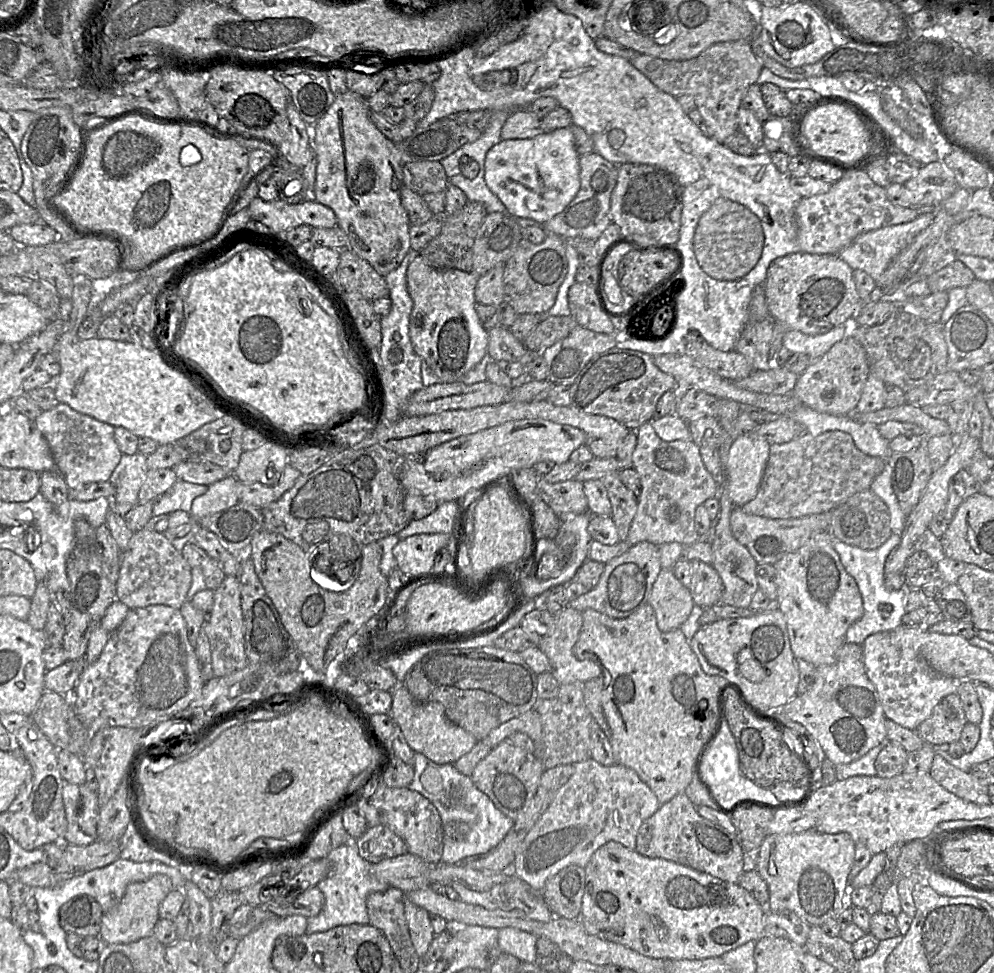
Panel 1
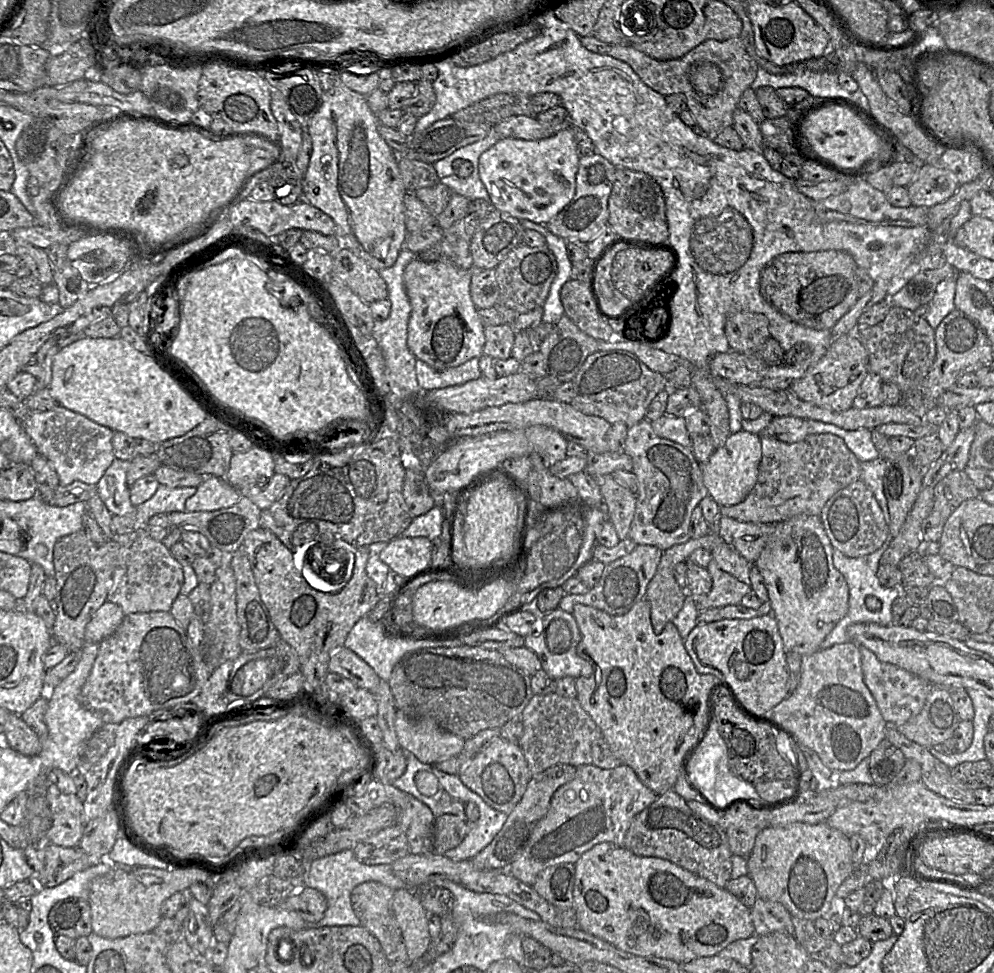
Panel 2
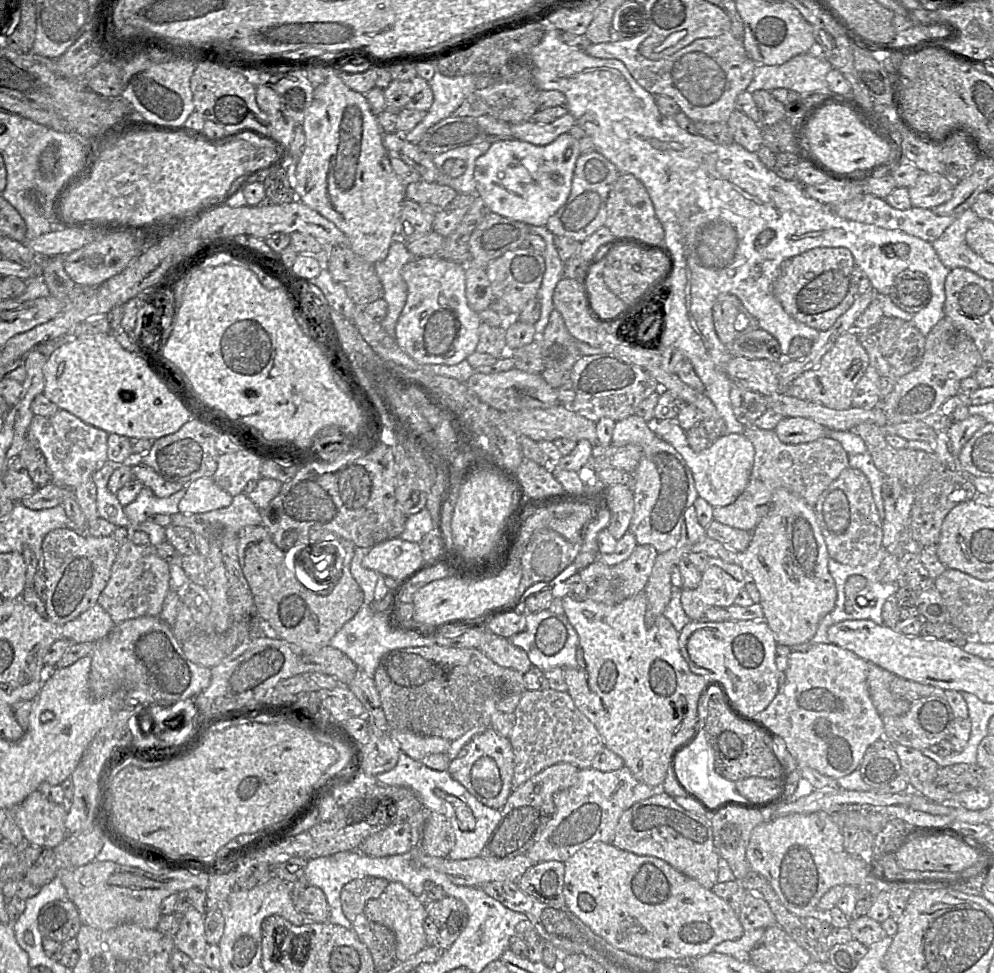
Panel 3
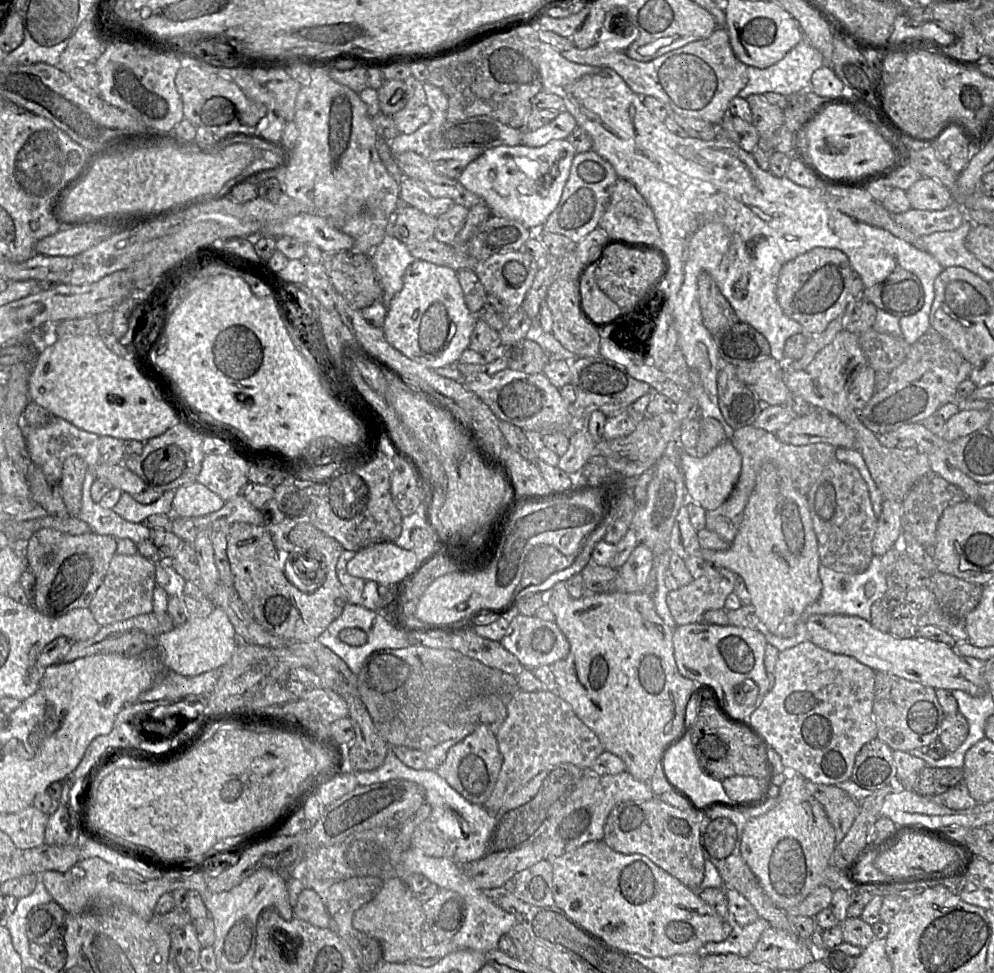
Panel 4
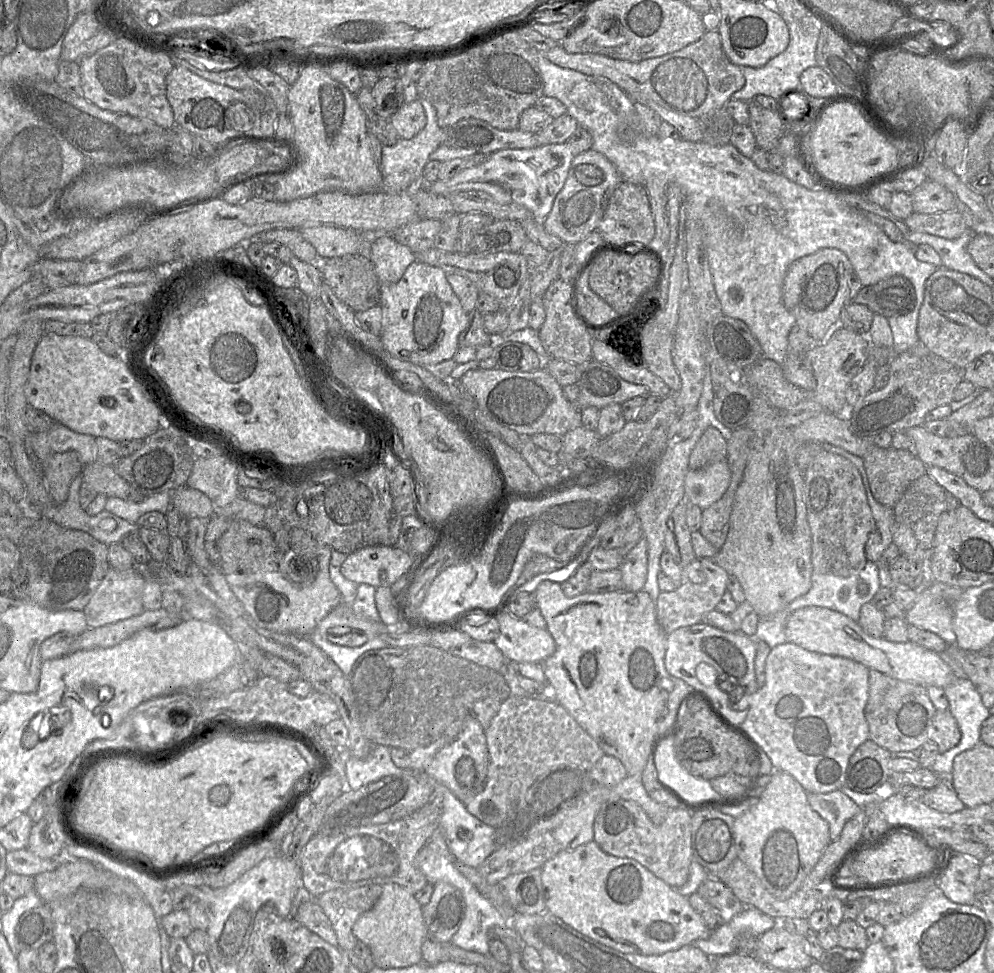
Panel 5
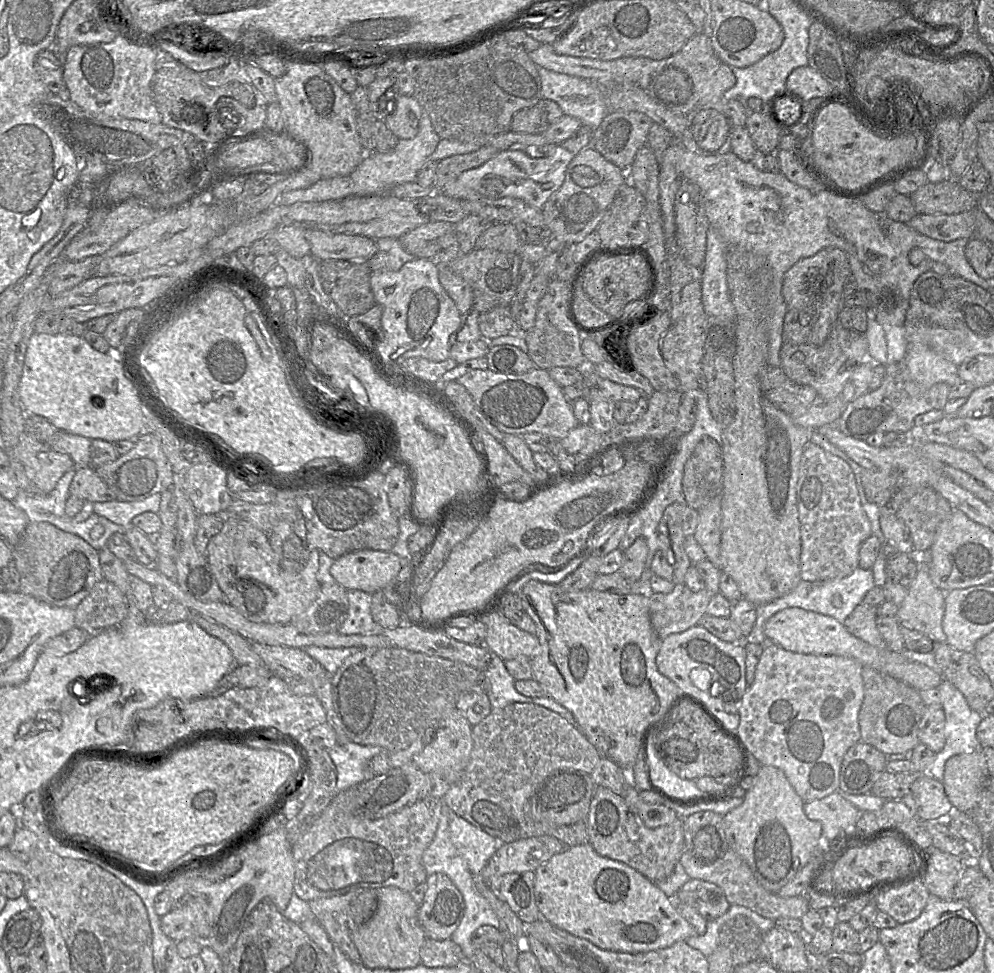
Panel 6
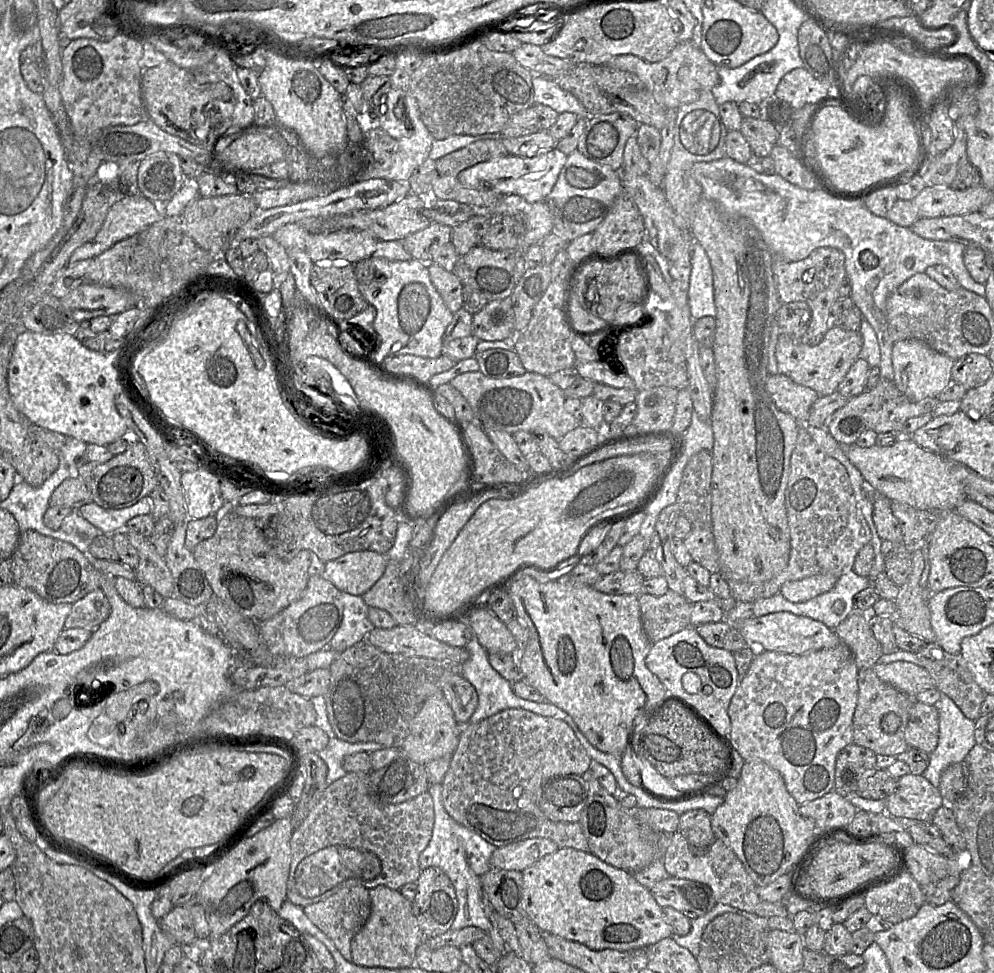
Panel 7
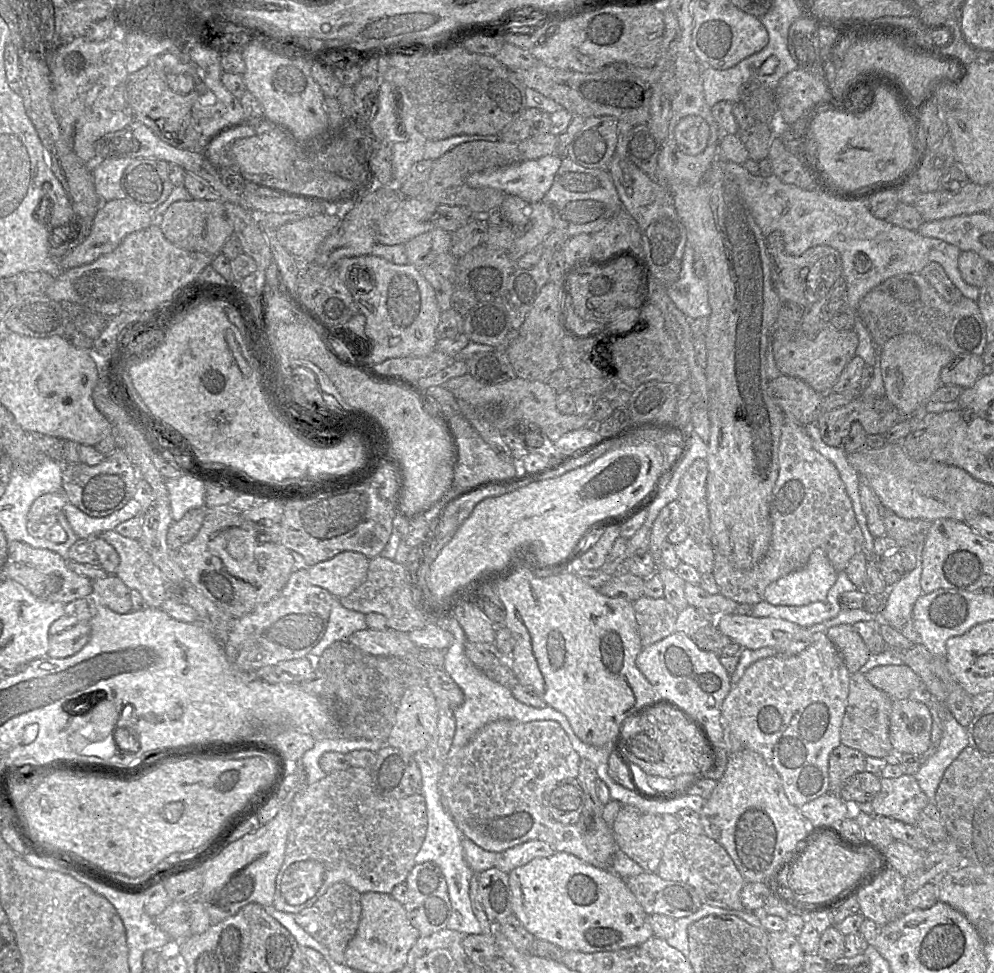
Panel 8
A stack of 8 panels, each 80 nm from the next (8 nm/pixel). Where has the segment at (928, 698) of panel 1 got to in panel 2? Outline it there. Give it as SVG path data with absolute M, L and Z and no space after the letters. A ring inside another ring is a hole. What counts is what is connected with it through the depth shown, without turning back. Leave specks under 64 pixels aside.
M860 647L864 682L872 693L881 715L889 725L899 726L917 715L933 684L894 664L880 661L865 647Z

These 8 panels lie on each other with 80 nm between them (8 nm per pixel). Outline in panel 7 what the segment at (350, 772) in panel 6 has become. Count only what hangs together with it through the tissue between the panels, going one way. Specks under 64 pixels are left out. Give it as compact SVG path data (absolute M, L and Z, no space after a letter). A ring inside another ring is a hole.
M329 737L327 746L316 752L327 765L327 785L343 777L347 772L342 763L345 757L359 752L373 752L383 749L376 742L350 743L336 737Z

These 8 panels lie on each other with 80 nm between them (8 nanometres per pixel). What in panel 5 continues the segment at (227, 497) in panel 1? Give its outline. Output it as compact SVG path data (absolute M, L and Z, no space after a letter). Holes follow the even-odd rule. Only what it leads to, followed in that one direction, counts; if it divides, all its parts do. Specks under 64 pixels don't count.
M187 486L172 492L172 506L187 519L209 519L216 514L216 508L206 494Z

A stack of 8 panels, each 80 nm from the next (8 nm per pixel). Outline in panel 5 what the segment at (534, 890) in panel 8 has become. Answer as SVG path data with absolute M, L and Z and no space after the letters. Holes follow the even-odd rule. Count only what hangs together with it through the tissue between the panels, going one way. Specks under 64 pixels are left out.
M594 841L580 845L574 850L557 853L541 867L541 870L541 880L545 891L546 911L558 917L583 935L619 952L637 955L661 955L668 951L677 950L682 946L693 944L696 940L707 939L712 933L712 930L706 926L702 917L692 908L688 897L679 894L675 888L656 877L637 861L606 854Z

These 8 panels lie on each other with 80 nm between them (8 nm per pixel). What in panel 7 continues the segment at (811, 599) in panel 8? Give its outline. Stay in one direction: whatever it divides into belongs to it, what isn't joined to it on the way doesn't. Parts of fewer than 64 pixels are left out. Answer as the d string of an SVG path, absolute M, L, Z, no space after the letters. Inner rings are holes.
M817 574L801 580L788 581L781 586L779 593L790 602L806 602L831 590L837 578L830 574Z

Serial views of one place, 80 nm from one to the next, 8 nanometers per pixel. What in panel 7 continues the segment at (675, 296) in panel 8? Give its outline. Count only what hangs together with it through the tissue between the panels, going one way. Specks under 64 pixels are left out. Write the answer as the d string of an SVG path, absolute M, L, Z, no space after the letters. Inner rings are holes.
M696 242L692 245L688 304L694 320L716 315L710 261L704 248Z

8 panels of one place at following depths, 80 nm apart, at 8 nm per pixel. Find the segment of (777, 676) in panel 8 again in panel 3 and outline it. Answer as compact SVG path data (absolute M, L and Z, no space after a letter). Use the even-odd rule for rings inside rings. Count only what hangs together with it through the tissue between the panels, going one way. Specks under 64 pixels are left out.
M816 643L806 651L791 651L785 671L785 685L757 716L785 744L798 767L810 767L822 775L839 779L856 770L868 747L884 738L884 724L867 687L869 663L835 644Z

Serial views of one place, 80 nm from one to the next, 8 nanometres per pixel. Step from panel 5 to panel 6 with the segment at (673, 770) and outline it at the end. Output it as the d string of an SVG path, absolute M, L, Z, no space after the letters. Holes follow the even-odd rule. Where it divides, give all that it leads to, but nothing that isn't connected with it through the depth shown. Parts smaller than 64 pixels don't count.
M651 729L648 730L647 734L645 754L649 769L649 779L653 788L659 788L671 795L688 799L712 794L713 791L702 792L694 780L680 778L672 772L659 757L656 748L653 747Z

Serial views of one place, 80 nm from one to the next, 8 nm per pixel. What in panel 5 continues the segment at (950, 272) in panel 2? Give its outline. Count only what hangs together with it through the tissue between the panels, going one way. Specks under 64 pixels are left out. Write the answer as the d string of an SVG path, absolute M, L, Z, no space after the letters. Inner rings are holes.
M894 275L870 286L863 286L851 300L866 305L886 318L919 311L914 285L902 275Z

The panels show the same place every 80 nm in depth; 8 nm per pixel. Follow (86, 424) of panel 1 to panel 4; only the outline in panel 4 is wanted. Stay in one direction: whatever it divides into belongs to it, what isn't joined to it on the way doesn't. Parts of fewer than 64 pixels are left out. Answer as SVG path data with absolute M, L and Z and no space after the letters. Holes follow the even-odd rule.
M54 417L46 426L28 426L26 429L27 444L33 462L42 469L47 480L57 484L61 480L63 463L71 455L80 456L89 468L95 468L99 464L99 437L59 417Z

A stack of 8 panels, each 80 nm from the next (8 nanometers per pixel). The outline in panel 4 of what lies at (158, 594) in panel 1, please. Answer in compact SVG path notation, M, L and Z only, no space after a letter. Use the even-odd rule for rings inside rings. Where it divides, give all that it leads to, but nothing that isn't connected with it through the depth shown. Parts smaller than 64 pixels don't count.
M139 553L116 554L103 583L97 589L89 609L101 626L113 624L142 614L153 612L153 591L157 586L156 565Z

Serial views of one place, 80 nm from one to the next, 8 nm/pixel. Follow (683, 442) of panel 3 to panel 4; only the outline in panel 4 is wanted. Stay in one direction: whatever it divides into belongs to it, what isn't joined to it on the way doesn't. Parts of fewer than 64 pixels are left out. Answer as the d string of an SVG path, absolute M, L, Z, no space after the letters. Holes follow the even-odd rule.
M729 440L715 447L704 457L697 457L693 451L679 453L679 466L682 470L687 499L694 501L704 510L718 508L730 496L740 472L742 457Z

